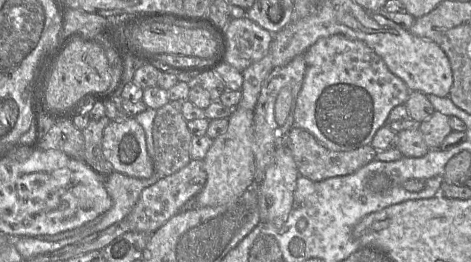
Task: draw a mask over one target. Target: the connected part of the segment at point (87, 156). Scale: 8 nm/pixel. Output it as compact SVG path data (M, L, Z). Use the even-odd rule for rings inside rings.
M107 116L91 120L82 130L85 143L84 162L103 177L109 176L114 171L102 151L103 131L110 121Z

